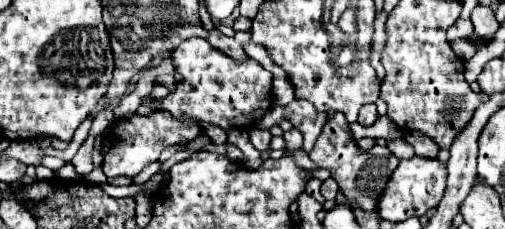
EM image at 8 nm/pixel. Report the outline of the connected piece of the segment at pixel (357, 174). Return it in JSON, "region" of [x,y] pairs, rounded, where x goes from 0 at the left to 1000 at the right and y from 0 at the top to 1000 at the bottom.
{"region":[[[661,493],[661,511],[650,520],[634,598],[626,607],[622,651],[614,659],[614,694],[626,729],[650,738],[657,755],[657,782],[669,799],[673,843],[681,843],[689,878],[709,886],[721,930],[749,930],[749,878],[764,825],[768,782],[788,729],[788,694],[776,668],[764,686],[745,686],[737,659],[717,659],[697,598],[693,537],[677,493]]]}

